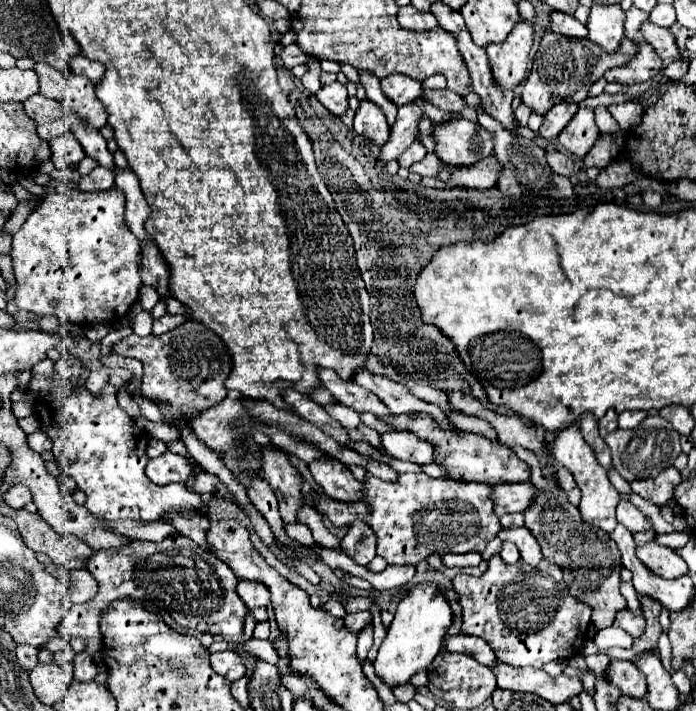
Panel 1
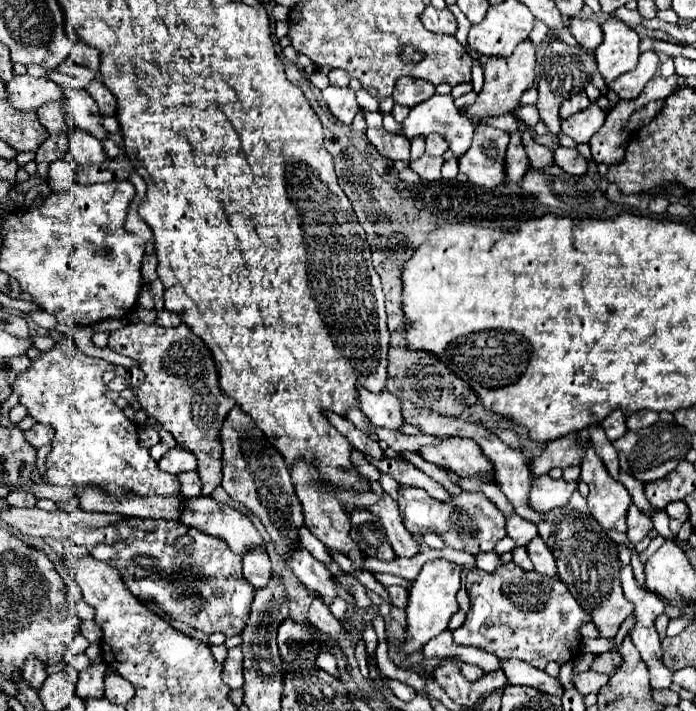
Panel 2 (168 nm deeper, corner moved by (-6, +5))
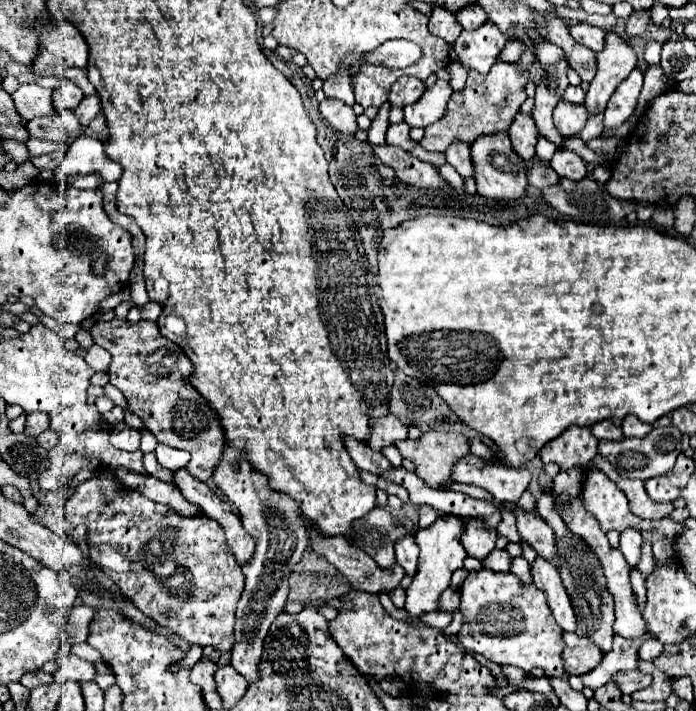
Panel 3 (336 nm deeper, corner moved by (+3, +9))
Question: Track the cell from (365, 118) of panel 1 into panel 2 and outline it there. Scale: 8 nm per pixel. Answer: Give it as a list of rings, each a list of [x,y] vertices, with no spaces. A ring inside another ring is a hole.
[[[368,128],[368,140],[376,146],[376,150],[390,160],[410,160],[410,140],[404,134],[392,134],[384,128]]]

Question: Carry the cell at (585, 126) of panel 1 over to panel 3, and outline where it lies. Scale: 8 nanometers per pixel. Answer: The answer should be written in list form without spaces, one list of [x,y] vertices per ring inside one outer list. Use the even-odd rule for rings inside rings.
[[[561,100],[555,106],[553,118],[555,118],[555,126],[559,128],[559,132],[569,138],[569,136],[577,134],[579,130],[583,130],[583,126],[587,122],[587,110],[581,104],[569,104],[569,102]]]

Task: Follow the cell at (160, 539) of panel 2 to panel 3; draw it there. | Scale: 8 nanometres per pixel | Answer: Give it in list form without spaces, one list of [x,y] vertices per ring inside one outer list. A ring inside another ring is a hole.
[[[91,478],[77,484],[73,496],[65,504],[65,516],[71,524],[87,524],[91,560],[101,566],[101,570],[145,616],[191,644],[213,646],[219,652],[229,652],[233,646],[235,608],[243,592],[245,578],[241,564],[225,542],[223,528],[207,516],[181,516],[159,502],[139,500],[141,496],[143,494],[137,491],[121,489],[117,480]]]

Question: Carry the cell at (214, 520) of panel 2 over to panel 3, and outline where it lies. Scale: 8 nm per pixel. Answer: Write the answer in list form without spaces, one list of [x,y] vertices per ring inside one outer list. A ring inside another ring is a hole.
[[[113,470],[117,480],[123,480],[123,484],[131,490],[139,490],[141,494],[145,494],[149,500],[161,502],[171,506],[173,510],[177,510],[183,516],[197,516],[201,514],[197,506],[193,506],[191,502],[187,502],[183,498],[183,494],[179,494],[179,490],[171,484],[171,482],[163,482],[159,478],[153,478],[149,474],[131,474],[129,470]]]

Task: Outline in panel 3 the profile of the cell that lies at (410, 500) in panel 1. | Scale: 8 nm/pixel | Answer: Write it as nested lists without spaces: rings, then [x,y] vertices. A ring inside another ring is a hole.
[[[463,520],[465,522],[465,532],[463,532],[463,546],[469,556],[483,560],[491,550],[495,550],[495,540],[497,532],[487,530],[479,520]]]

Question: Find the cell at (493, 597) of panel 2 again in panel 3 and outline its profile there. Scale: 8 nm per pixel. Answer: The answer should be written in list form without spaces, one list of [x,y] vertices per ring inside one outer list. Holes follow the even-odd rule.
[[[469,572],[461,584],[463,628],[459,642],[465,650],[477,652],[501,666],[517,666],[525,672],[541,668],[547,678],[565,676],[561,628],[551,616],[545,594],[535,586],[525,586],[511,572]]]

